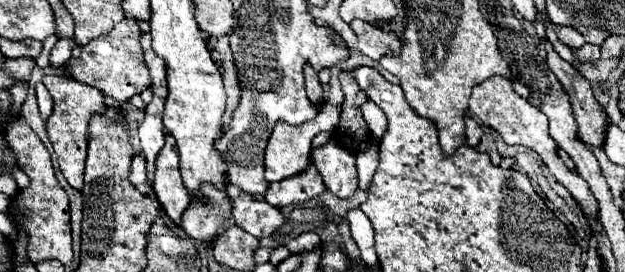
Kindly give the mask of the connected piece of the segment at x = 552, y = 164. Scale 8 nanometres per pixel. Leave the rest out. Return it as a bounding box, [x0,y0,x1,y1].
[470,75,600,231]

